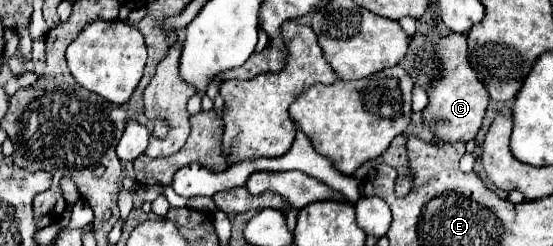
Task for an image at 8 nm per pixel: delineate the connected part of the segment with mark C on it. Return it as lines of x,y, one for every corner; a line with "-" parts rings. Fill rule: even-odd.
450,32
446,38
440,38
434,46
434,58
440,64
440,76
428,86
428,106
422,110
422,124
432,130
434,140
444,144
474,140
482,126
490,96
468,62
466,34

